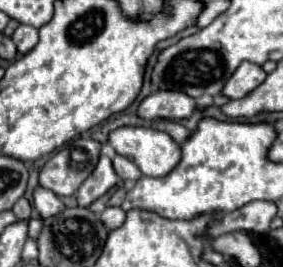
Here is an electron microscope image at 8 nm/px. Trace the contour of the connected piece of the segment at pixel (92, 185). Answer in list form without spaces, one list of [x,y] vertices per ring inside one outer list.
[[[101,155],[99,163],[97,163],[97,169],[85,179],[85,183],[77,191],[79,207],[89,207],[95,199],[105,195],[117,183],[119,183],[119,177],[111,167],[111,159]]]

